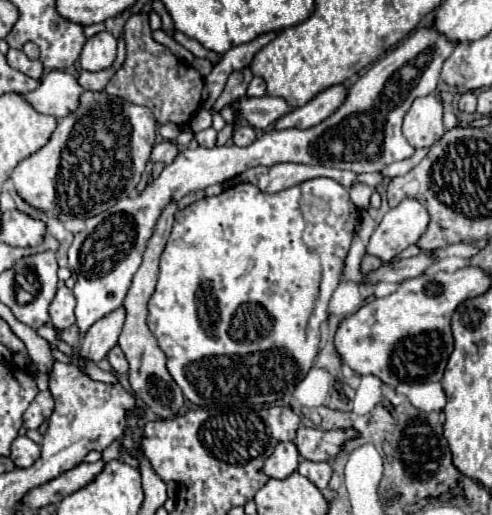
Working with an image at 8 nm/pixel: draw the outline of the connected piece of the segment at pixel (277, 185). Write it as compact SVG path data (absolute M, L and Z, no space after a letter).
M277 163L271 167L251 167L239 175L241 181L255 183L259 189L267 193L277 193L287 187L299 185L307 179L315 177L331 177L343 187L351 187L357 179L353 171L333 169L333 167L317 167L317 165L299 165L299 163Z

